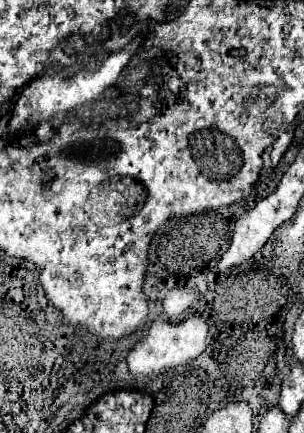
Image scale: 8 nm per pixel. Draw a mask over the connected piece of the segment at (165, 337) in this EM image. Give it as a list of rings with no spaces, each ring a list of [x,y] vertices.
[[[188,315],[178,323],[166,323],[156,319],[146,329],[144,337],[128,351],[128,357],[126,357],[128,367],[136,377],[144,377],[144,375],[160,373],[162,369],[168,369],[168,367],[188,363],[206,349],[206,335],[208,335],[208,325],[198,315]]]

